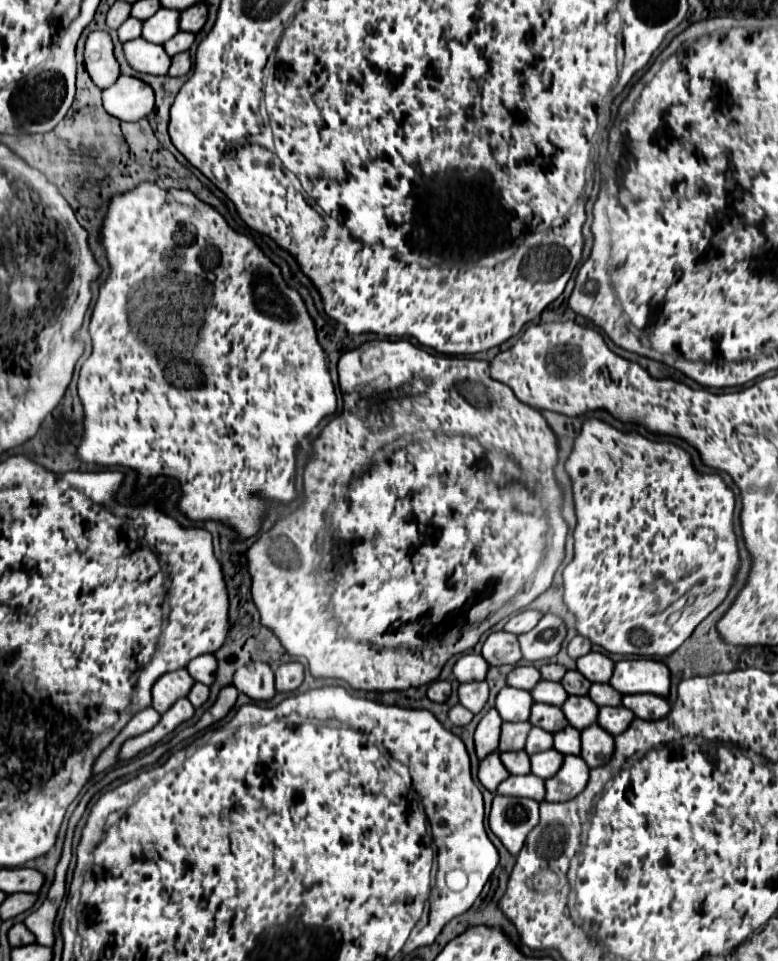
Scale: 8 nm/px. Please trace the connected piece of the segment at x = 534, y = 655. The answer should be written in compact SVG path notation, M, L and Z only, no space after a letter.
M546 614L538 626L522 636L518 636L524 660L538 662L556 656L566 638L566 624L560 616Z

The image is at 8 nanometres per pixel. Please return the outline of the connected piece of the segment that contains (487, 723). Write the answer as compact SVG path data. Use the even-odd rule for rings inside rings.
M488 710L486 716L480 720L476 732L474 732L474 742L476 742L476 754L480 760L484 760L488 754L498 750L498 738L500 738L500 726L502 718L496 710Z

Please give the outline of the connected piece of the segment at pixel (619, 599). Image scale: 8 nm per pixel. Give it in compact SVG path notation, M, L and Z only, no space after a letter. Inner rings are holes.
M594 418L582 424L566 470L572 478L578 526L574 562L564 572L564 602L576 616L578 634L614 654L672 654L724 600L734 582L740 558L732 532L732 490L718 474L698 476L682 448L652 442L636 432L622 434ZM680 598L682 614L662 614Z

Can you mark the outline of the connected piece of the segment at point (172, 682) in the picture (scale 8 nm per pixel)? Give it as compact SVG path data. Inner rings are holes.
M186 668L164 674L152 688L152 708L164 714L176 700L186 698L192 686L194 686L194 680Z

